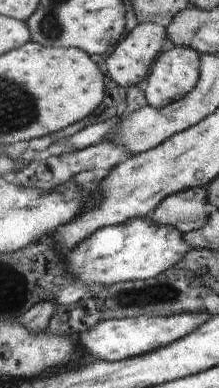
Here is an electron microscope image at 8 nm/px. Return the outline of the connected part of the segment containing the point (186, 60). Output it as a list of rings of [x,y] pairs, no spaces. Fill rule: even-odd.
[[[187,46],[161,52],[146,80],[146,103],[155,109],[183,99],[197,85],[200,55]]]

